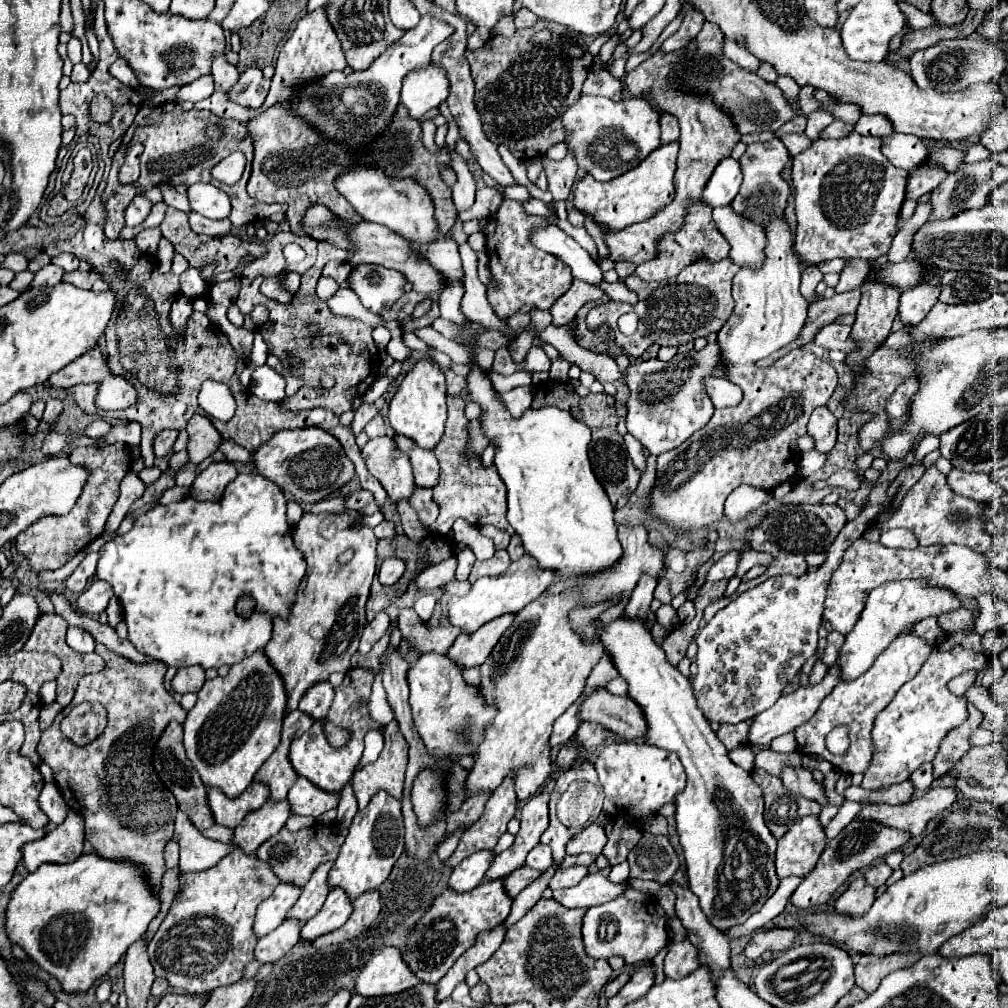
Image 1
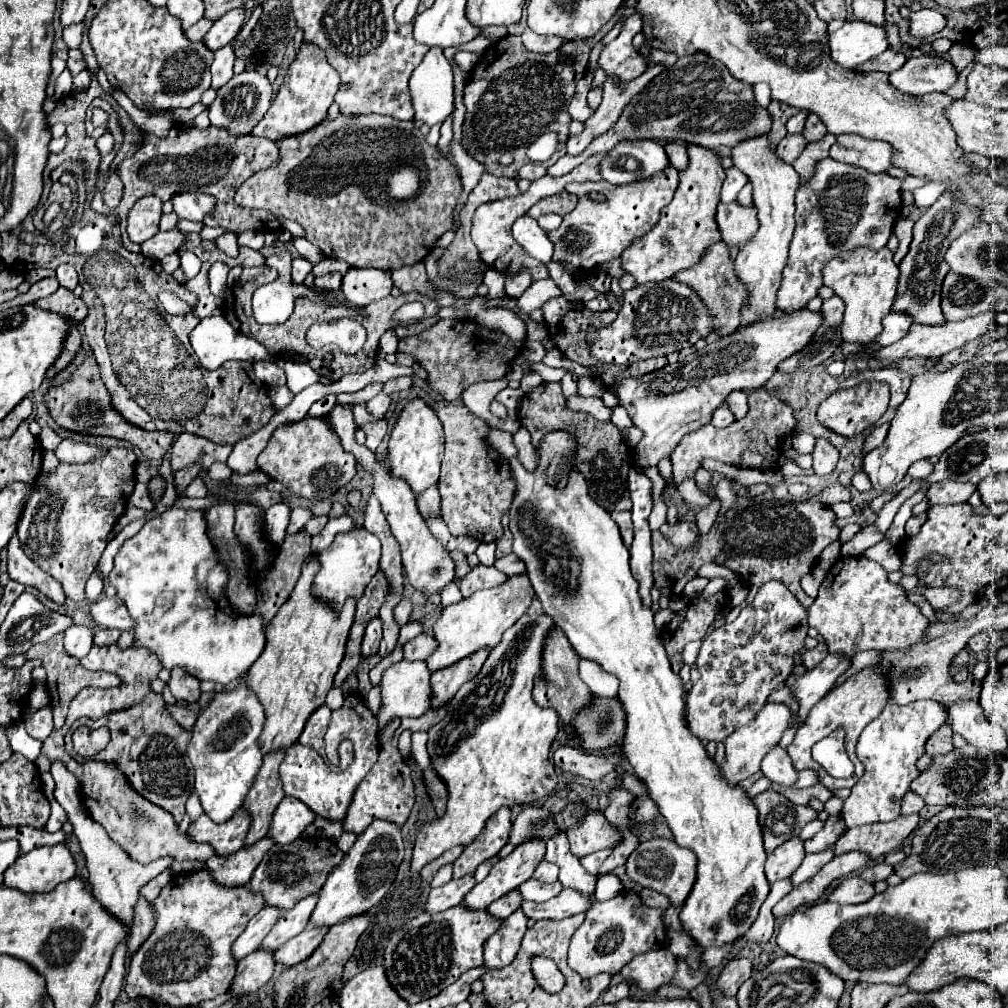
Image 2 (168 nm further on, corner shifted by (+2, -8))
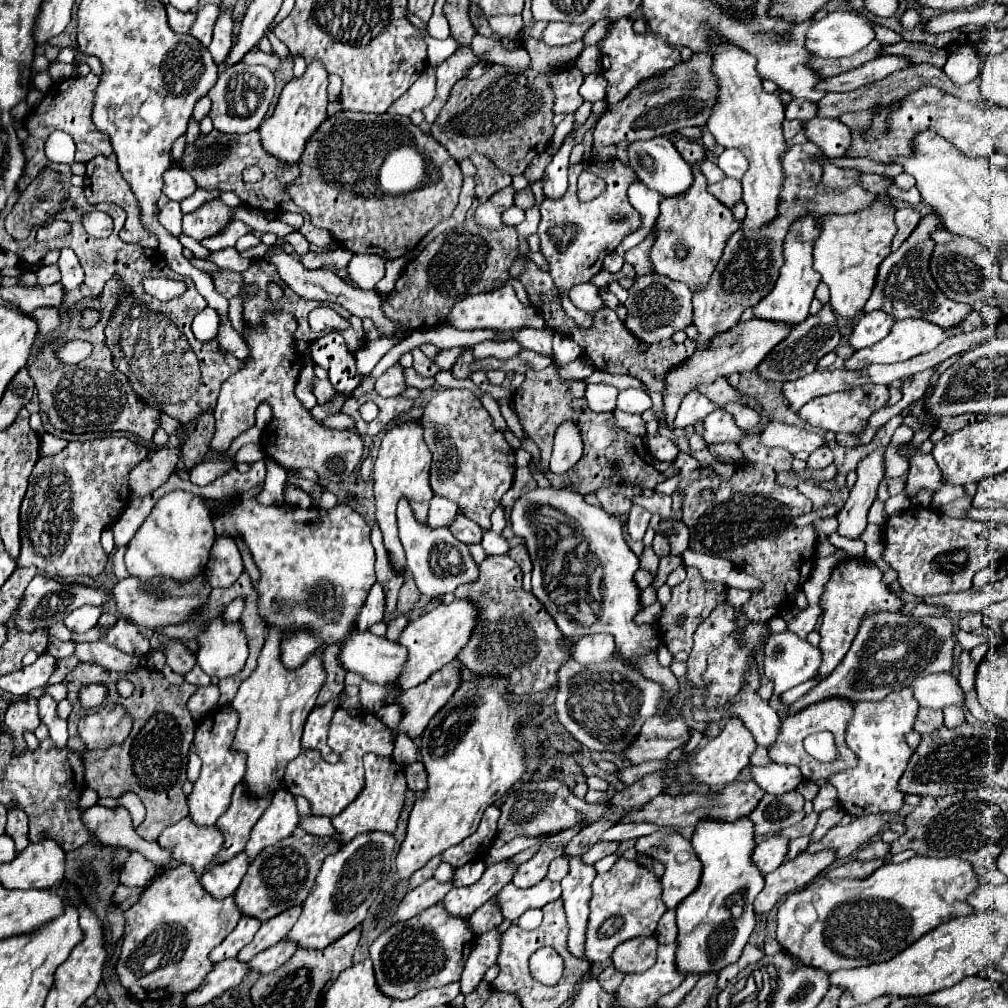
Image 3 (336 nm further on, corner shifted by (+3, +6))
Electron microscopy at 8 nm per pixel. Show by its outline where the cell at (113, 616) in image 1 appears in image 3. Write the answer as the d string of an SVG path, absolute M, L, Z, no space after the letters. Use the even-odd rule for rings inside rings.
M127 545L117 549L113 557L113 572L119 580L129 577L129 573L124 563L124 555L127 550Z

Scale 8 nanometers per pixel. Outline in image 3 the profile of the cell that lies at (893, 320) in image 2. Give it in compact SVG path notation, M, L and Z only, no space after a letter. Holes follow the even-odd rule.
M881 309L861 315L861 319L857 321L857 325L853 327L851 337L849 337L851 347L863 349L863 347L869 347L869 345L881 341L891 331L893 323L895 323L893 315L885 313Z

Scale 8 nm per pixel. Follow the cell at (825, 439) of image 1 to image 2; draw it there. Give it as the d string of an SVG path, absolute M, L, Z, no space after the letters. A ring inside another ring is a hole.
M818 439L812 459L814 459L814 473L822 477L822 475L828 475L834 471L836 463L838 463L838 451L826 439Z

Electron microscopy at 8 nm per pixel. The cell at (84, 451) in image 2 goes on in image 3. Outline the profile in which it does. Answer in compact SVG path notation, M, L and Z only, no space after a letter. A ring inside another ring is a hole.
M43 433L43 435L41 435L41 457L45 457L45 455L55 455L55 453L59 453L65 445L67 445L65 439L55 437L55 435L51 435L51 433Z

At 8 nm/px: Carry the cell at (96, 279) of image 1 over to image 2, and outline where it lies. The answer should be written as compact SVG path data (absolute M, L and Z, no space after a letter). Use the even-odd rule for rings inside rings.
M60 287L50 297L38 299L34 305L42 307L44 311L54 311L54 313L62 315L64 319L70 319L72 323L82 321L86 317L86 313L88 313L84 301L80 297L74 297L74 293L68 291L68 289L64 289L64 287Z

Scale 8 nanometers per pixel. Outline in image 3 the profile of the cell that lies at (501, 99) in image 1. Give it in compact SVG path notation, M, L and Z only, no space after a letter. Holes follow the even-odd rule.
M525 37L521 47L531 57L529 67L515 69L511 65L493 63L479 79L461 79L455 83L449 101L445 103L431 129L431 135L451 153L453 159L463 161L471 153L481 153L509 175L519 175L535 155L549 147L555 131L555 95L549 79L575 63L583 51L583 39L567 47L549 47L543 41Z

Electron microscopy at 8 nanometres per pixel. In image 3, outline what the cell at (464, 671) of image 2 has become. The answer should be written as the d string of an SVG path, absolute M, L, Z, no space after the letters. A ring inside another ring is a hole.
M453 661L443 669L435 671L427 681L421 685L403 691L399 703L407 709L403 721L395 727L397 733L407 733L409 737L419 737L431 717L445 705L445 701L455 693L457 685L461 683L461 673L465 665L461 661Z

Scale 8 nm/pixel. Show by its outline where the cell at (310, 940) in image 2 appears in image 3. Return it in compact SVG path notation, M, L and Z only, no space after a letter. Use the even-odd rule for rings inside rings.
M283 939L283 941L279 941L277 945L273 945L273 947L261 951L261 953L257 953L257 955L249 961L251 971L257 971L257 973L261 973L261 975L263 975L263 973L271 973L273 969L281 967L295 951L297 951L295 941Z

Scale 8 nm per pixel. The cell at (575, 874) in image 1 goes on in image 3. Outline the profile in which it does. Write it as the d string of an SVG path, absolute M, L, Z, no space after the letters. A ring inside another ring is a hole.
M541 847L527 863L519 865L519 869L517 869L515 877L513 877L513 883L517 887L521 887L521 889L537 885L539 881L545 879L551 859L555 859L559 855L561 855L559 847Z

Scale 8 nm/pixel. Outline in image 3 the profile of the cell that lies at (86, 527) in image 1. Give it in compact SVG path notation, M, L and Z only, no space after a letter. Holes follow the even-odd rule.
M105 437L91 441L71 441L57 455L41 457L31 473L29 489L21 503L21 555L17 567L35 565L45 577L71 581L75 577L95 577L107 565L99 535L111 525L129 503L129 471L143 461L148 448L127 437Z

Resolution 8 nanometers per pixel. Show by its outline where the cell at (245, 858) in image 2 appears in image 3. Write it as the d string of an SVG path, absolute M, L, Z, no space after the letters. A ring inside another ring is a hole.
M241 851L241 853L237 853L237 857L207 869L201 875L201 885L217 899L229 897L237 891L247 869L249 869L249 857Z

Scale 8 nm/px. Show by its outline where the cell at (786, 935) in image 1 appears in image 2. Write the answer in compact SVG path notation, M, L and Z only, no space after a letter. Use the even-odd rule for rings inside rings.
M736 957L732 959L724 971L720 973L718 979L718 991L722 991L722 995L736 995L738 987L750 977L752 973L752 963L746 957Z

